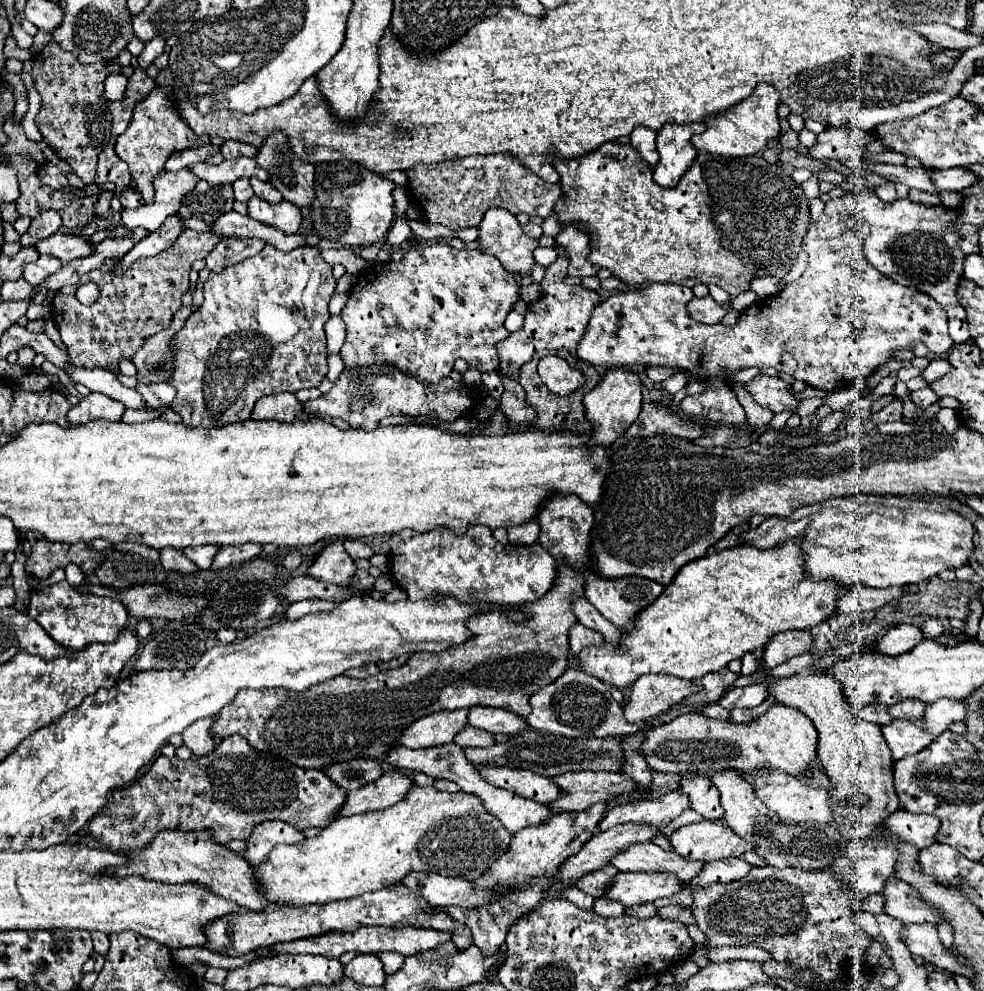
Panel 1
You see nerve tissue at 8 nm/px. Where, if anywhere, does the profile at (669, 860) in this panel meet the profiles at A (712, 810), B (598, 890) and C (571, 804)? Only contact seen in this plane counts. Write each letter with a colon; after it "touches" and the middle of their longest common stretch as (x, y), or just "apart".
A: apart
B: touches (615, 867)
C: apart

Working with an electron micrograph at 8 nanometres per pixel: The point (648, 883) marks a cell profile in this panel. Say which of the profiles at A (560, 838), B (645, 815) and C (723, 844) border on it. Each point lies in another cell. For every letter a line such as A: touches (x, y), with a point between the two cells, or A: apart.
A: apart
B: apart
C: apart

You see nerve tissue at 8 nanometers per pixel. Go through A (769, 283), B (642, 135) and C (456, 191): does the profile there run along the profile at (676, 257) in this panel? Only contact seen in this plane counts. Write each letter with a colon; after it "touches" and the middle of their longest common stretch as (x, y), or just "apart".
A: touches (763, 276)
B: touches (640, 156)
C: touches (559, 198)

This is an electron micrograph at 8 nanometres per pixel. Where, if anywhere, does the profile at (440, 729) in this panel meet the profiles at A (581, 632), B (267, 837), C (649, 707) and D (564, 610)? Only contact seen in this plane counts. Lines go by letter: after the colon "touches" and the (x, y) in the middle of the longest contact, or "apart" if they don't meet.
A: apart
B: apart
C: apart
D: touches (428, 715)

